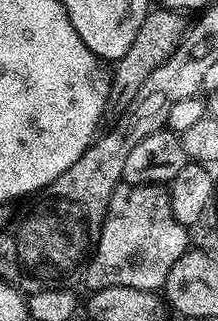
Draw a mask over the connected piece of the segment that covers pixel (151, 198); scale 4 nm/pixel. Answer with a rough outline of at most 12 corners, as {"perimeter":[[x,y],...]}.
{"perimeter":[[118,185],[87,291],[161,291],[191,245],[162,186]]}

